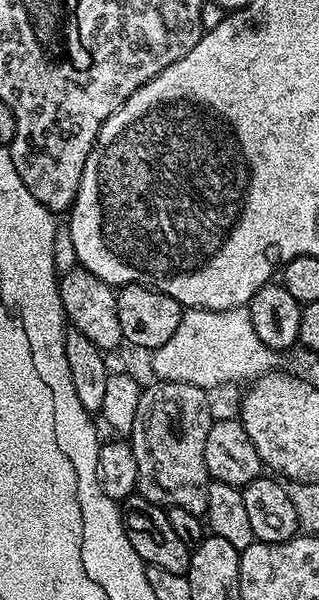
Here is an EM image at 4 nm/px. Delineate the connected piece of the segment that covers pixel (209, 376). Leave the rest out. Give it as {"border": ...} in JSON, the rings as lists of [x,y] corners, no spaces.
{"border":[[[247,308],[239,309],[188,309],[182,323],[178,323],[178,331],[162,343],[162,347],[151,350],[153,371],[162,381],[174,383],[190,383],[205,391],[213,391],[223,381],[244,381],[251,383],[264,373],[271,373],[277,368],[277,354],[262,339],[258,339],[258,331],[254,331]]]}

